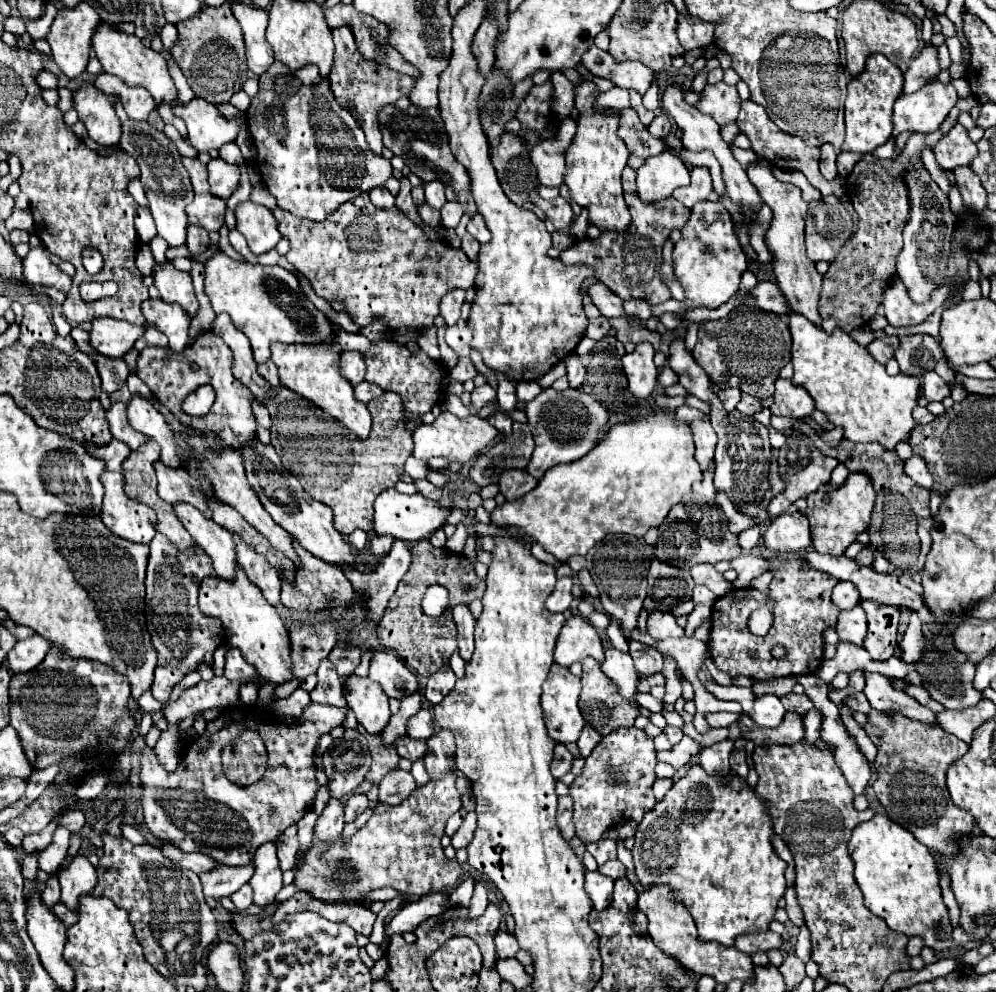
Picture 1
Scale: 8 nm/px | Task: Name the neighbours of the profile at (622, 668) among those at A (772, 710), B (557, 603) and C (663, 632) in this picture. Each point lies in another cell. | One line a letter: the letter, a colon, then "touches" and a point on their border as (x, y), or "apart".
A: apart
B: apart
C: apart

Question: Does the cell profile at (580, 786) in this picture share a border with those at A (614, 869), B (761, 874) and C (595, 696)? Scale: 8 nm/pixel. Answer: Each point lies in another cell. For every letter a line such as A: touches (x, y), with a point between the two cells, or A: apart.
A: apart
B: touches (648, 811)
C: touches (618, 729)

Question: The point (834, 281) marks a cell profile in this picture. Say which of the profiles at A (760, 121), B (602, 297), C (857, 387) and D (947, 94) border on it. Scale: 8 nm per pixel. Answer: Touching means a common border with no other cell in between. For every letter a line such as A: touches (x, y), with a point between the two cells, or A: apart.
A: touches (845, 186)
B: apart
C: touches (833, 330)
D: touches (936, 129)

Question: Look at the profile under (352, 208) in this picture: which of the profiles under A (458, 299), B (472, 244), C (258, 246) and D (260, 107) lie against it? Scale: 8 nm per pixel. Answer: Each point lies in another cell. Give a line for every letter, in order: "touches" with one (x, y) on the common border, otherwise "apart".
A: touches (446, 293)
B: touches (467, 256)
C: touches (276, 224)
D: touches (327, 214)

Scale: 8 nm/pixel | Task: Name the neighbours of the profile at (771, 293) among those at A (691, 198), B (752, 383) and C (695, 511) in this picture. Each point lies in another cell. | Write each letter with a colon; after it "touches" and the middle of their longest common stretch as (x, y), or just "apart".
A: apart
B: touches (765, 309)
C: apart

